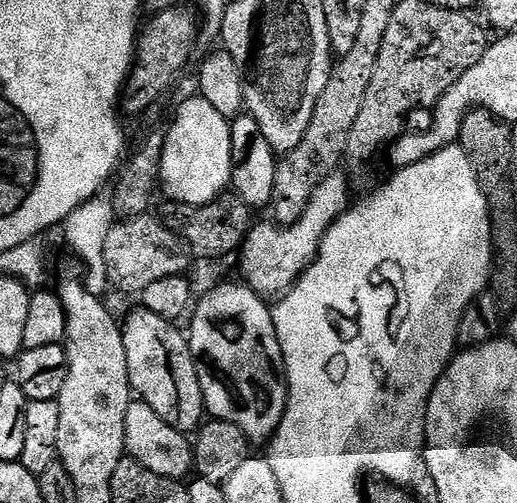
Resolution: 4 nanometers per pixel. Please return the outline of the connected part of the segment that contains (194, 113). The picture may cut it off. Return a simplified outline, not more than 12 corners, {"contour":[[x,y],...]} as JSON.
{"contour":[[189,97],[167,129],[160,188],[206,205],[232,182],[230,118]]}

